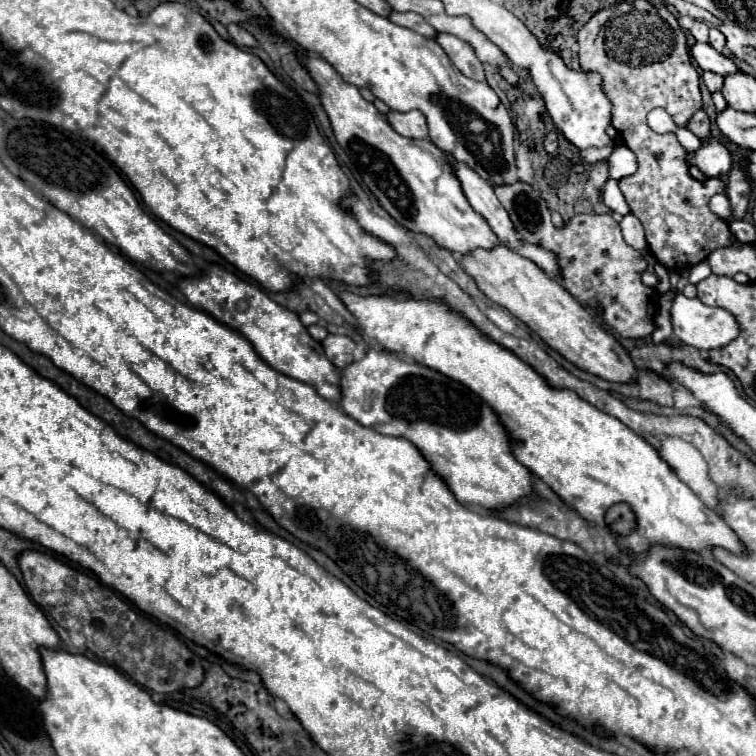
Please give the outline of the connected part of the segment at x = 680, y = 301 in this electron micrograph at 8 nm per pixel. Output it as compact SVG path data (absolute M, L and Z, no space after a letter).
M677 293L673 299L673 307L671 307L671 325L673 325L673 337L683 341L685 345L691 345L695 349L719 349L725 347L731 339L735 339L739 335L739 327L735 317L721 309L721 307L709 307L705 303L701 303L699 299L689 299L683 293Z

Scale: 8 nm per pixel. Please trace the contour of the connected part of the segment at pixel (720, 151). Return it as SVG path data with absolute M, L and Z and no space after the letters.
M703 141L697 151L685 153L685 163L697 167L705 177L721 177L731 169L731 155L719 141Z

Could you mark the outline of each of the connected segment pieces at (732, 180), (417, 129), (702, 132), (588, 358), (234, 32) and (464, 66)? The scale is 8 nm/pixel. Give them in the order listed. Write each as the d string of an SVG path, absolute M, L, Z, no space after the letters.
M737 161L729 173L729 183L727 183L727 197L731 201L731 207L733 207L733 213L737 219L743 219L743 215L747 211L749 191L751 191L751 187L743 173L743 161Z
M417 109L405 111L405 113L389 111L387 119L399 135L413 137L413 139L427 139L427 121L421 111L417 111Z
M699 109L687 123L689 131L693 131L699 139L707 139L711 133L709 133L709 117L703 109Z
M499 243L491 249L475 249L459 255L459 265L469 273L479 289L497 305L509 309L531 331L535 331L549 347L559 351L565 359L583 371L599 375L607 381L631 381L635 377L635 363L621 343L597 323L587 309L571 297L555 279L551 279L533 261L521 257L517 251Z
M229 25L227 31L229 31L233 43L239 45L239 47L255 47L255 45L257 45L257 41L253 39L253 35L247 33L245 29L241 29L239 25Z
M437 33L435 41L443 47L443 51L449 55L449 59L453 61L453 65L461 73L465 73L467 77L471 77L475 81L483 81L485 79L483 77L483 65L475 57L473 49L467 43L459 41L455 35L449 35L449 33Z

